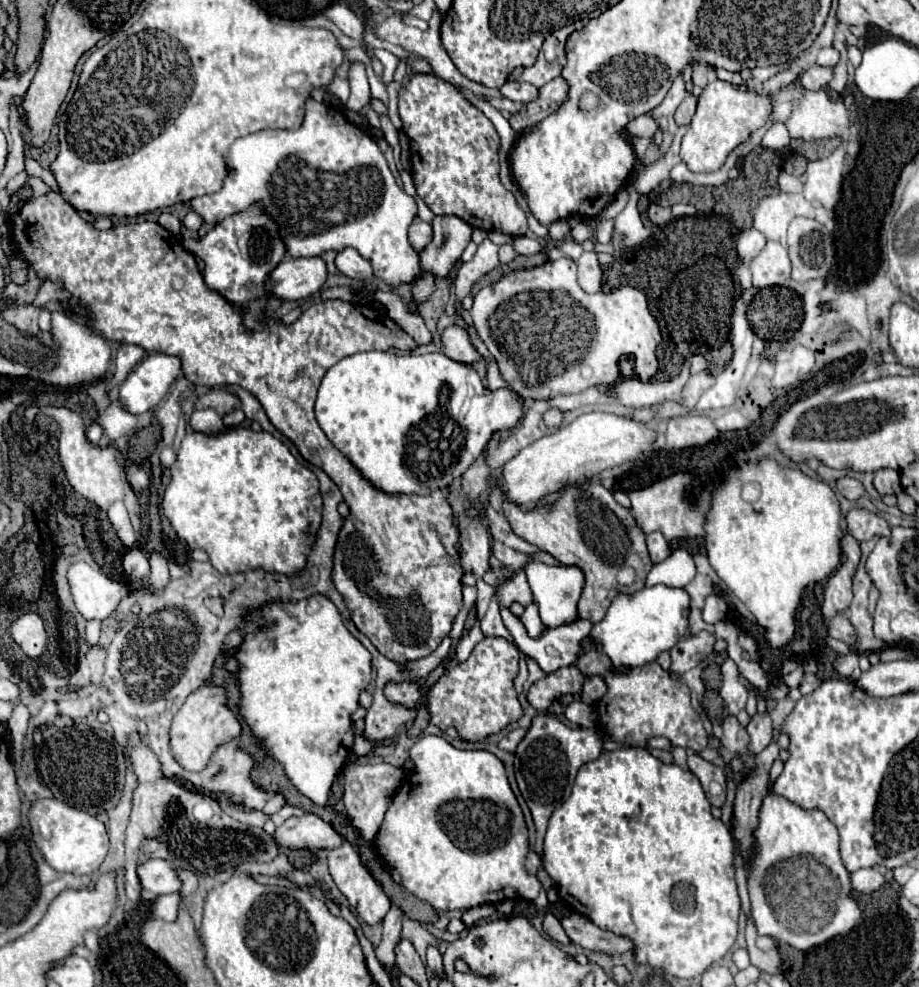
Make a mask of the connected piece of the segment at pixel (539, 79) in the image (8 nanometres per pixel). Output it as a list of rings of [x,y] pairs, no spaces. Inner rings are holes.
[[[539,52],[537,62],[535,62],[533,66],[525,68],[519,80],[521,80],[521,82],[529,82],[529,84],[533,84],[533,86],[539,88],[539,86],[547,84],[547,80],[553,80],[553,78],[560,76],[562,68],[563,63],[549,64],[549,62],[545,60],[543,52]]]

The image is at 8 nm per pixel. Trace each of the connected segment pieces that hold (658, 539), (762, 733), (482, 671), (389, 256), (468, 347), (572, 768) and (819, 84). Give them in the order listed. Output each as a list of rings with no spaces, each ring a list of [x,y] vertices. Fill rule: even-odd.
[[[661,532],[647,534],[647,548],[649,548],[649,554],[651,554],[653,562],[663,562],[669,556],[669,546],[667,546]]]
[[[755,714],[747,726],[747,732],[749,732],[749,744],[747,744],[747,750],[751,756],[757,756],[769,742],[771,742],[771,732],[773,732],[773,726],[771,726],[771,720],[769,720],[769,714]]]
[[[485,636],[473,648],[471,656],[465,662],[459,662],[457,668],[449,668],[437,680],[437,684],[427,694],[427,710],[431,714],[431,722],[437,728],[445,732],[449,726],[453,726],[457,728],[461,738],[469,742],[481,742],[489,734],[501,732],[511,722],[517,722],[523,716],[523,708],[519,704],[515,688],[513,686],[507,688],[509,684],[505,684],[509,678],[513,682],[515,676],[519,674],[519,656],[521,656],[517,648],[507,648],[509,644],[511,642],[501,636]],[[491,652],[497,652],[497,656]],[[503,660],[511,660],[511,668],[505,668]],[[467,664],[471,664],[471,668],[467,668]]]
[[[311,96],[305,100],[301,128],[263,130],[235,140],[227,154],[227,178],[223,188],[215,194],[193,198],[189,202],[189,210],[197,210],[207,224],[219,224],[223,218],[243,212],[257,202],[261,202],[265,212],[275,218],[285,252],[291,258],[319,256],[327,250],[337,252],[339,248],[351,246],[371,262],[373,276],[391,286],[411,282],[421,274],[417,252],[407,240],[407,230],[417,216],[415,198],[395,184],[383,152],[365,132],[351,124],[341,112],[333,112]]]
[[[451,326],[443,332],[443,352],[463,364],[475,364],[481,360],[481,356],[477,354],[475,346],[469,340],[469,334],[465,328],[459,326]]]
[[[541,712],[533,718],[533,726],[529,728],[529,732],[515,750],[515,778],[535,820],[534,850],[540,856],[549,816],[569,798],[579,768],[595,760],[601,754],[601,750],[603,750],[603,736],[595,728],[569,728],[549,712]]]
[[[811,66],[799,76],[799,86],[805,90],[821,90],[829,84],[829,80],[831,80],[831,68]]]

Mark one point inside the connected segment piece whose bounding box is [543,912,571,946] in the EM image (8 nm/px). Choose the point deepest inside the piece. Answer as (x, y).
(552, 927)

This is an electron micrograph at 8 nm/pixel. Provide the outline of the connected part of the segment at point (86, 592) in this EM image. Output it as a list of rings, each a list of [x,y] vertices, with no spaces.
[[[73,562],[67,570],[67,582],[75,598],[77,610],[85,620],[97,618],[105,620],[113,614],[115,606],[129,596],[127,586],[107,578],[97,568],[91,568],[87,562]]]

